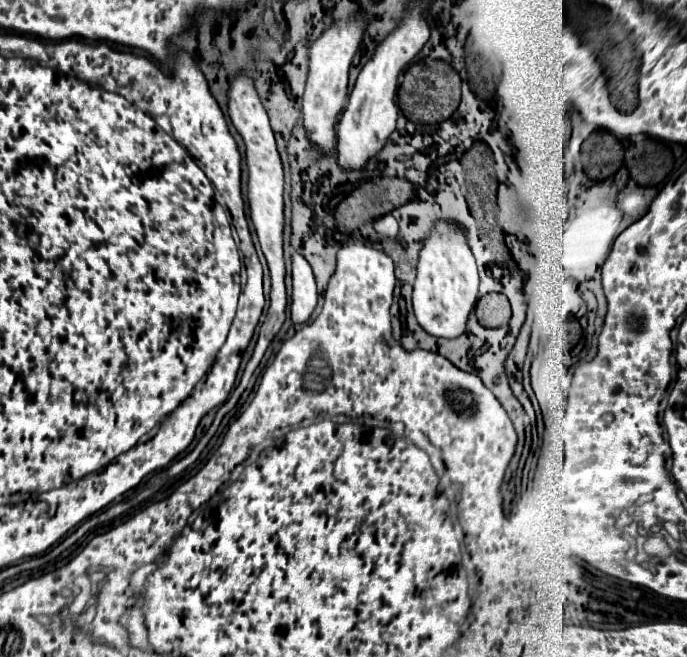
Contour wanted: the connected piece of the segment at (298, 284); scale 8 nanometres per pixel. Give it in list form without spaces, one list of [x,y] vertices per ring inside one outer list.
[[[292,253],[292,321],[306,323],[316,309],[318,291],[312,275],[312,267],[300,253]]]

